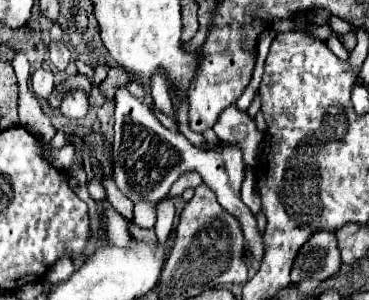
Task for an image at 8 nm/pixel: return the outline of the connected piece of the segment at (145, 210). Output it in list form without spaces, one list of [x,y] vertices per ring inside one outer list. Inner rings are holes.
[[[138,202],[138,204],[134,204],[132,222],[140,228],[154,228],[154,224],[156,224],[156,206],[158,206],[158,202]]]

